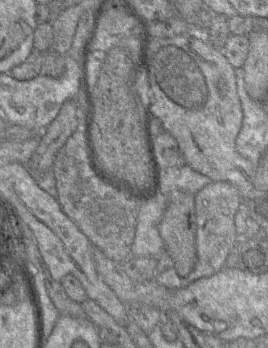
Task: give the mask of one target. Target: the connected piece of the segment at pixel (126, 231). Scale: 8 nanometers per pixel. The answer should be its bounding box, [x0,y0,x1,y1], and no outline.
[52,129,140,263]

